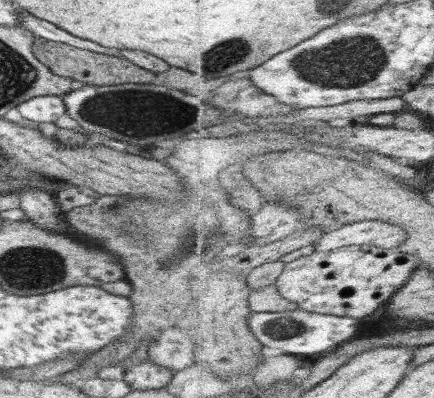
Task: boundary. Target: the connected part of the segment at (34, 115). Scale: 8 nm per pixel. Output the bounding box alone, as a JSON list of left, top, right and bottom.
[17,95,67,123]

